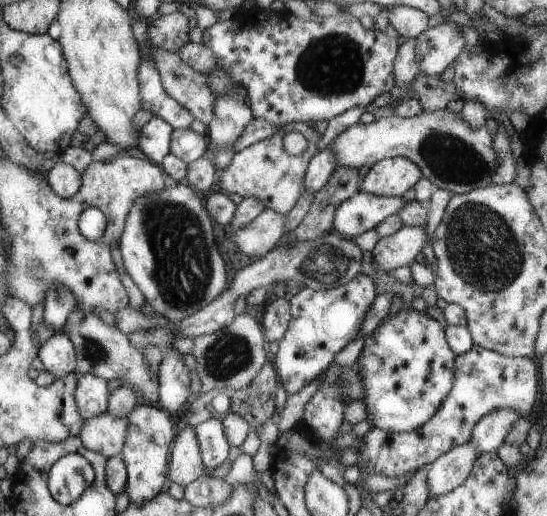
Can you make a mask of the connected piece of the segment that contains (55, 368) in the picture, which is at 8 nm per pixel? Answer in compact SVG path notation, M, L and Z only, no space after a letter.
M66 333L54 334L38 349L44 368L54 374L55 378L68 376L76 370L76 352L69 335Z

